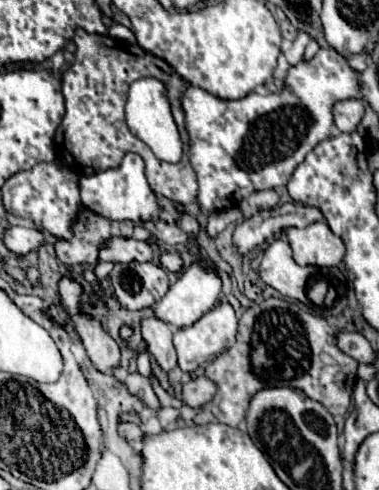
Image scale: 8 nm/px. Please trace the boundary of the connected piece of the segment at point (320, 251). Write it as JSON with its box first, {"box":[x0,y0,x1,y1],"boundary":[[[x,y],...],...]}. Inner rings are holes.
{"box":[287,221,345,267],"boundary":[[[315,221],[309,227],[289,227],[287,239],[293,249],[293,259],[299,265],[335,267],[345,257],[345,245],[333,235],[327,221]]]}

